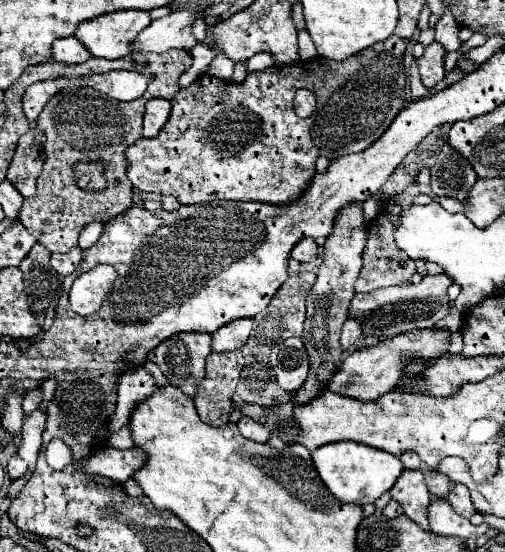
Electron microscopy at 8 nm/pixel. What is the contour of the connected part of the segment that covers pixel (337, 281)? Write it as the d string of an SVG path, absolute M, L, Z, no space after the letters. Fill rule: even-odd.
M349 203L345 205L335 219L331 235L325 239L323 245L323 265L317 271L317 281L309 291L307 297L307 319L305 319L305 331L303 331L303 343L311 359L311 371L301 387L297 391L297 403L307 403L313 397L317 397L319 391L325 391L325 381L333 375L333 369L337 367L337 361L343 355L339 335L341 327L347 319L349 303L355 295L355 279L361 271L361 255L367 243L367 221L363 215L361 203ZM323 377L323 381L321 381Z

